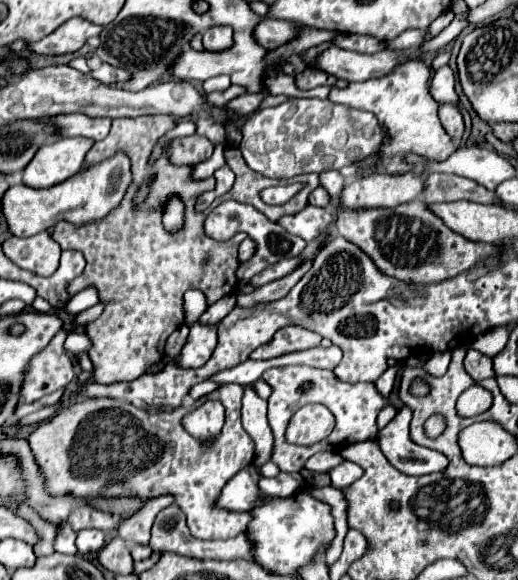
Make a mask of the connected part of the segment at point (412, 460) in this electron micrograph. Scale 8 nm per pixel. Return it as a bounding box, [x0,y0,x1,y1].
[378,406,448,476]

